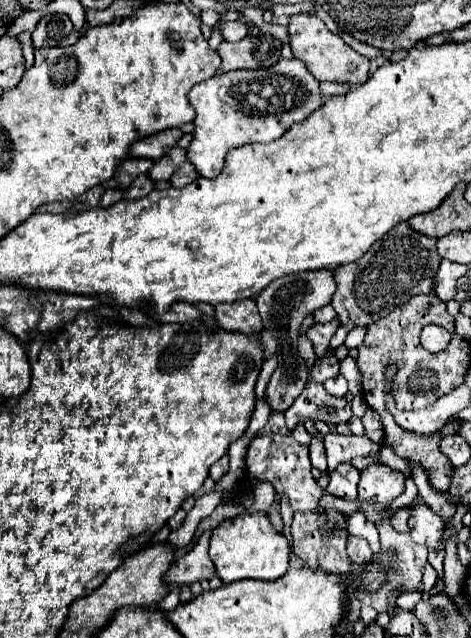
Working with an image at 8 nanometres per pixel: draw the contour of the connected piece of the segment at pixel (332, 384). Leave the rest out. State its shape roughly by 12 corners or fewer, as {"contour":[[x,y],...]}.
{"contour":[[336,376],[324,382],[332,396],[344,396],[348,384],[344,376]]}

